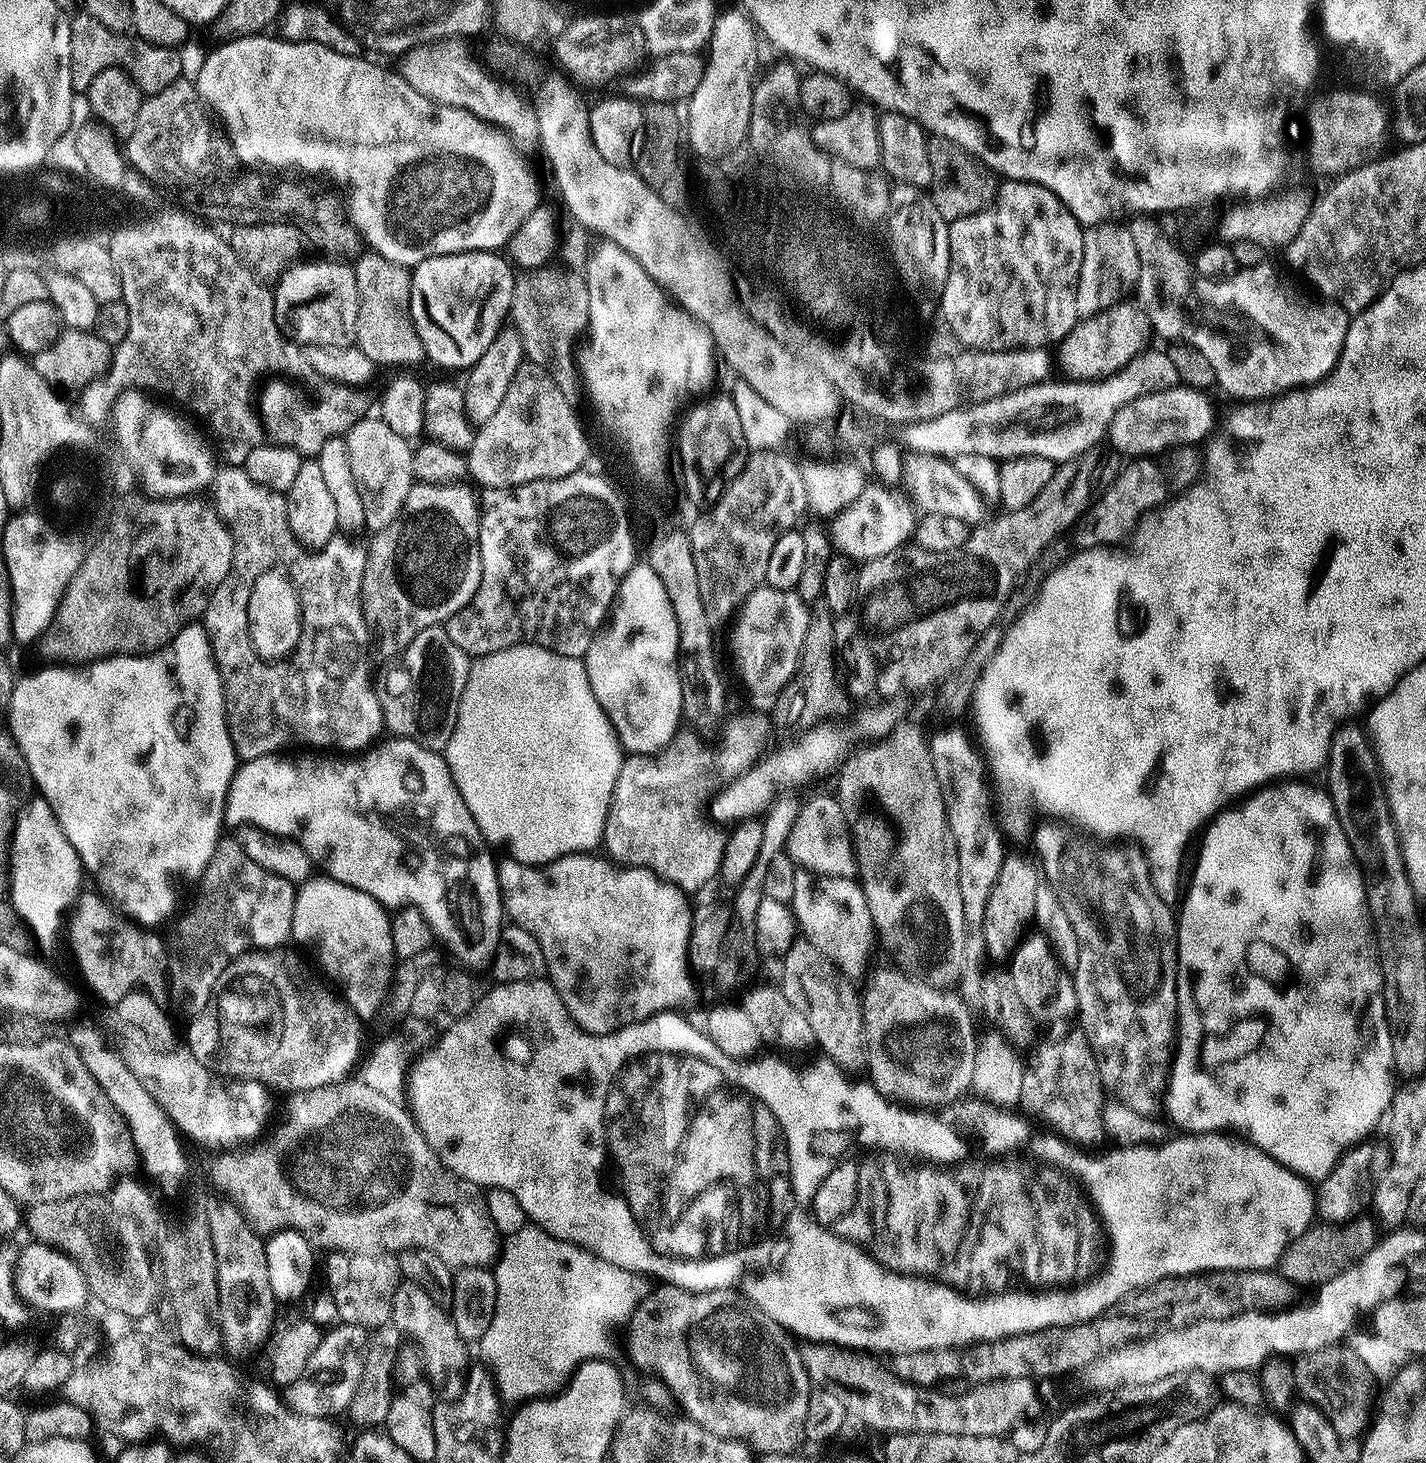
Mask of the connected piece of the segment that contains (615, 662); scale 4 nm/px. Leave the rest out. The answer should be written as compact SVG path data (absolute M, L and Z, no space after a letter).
M637 562L622 578L611 613L582 658L590 678L590 690L594 690L594 698L598 698L625 753L634 756L658 753L669 744L681 727L683 694L686 689L684 684L680 685L680 668L676 665L676 659L681 656L678 622L666 588L647 562Z

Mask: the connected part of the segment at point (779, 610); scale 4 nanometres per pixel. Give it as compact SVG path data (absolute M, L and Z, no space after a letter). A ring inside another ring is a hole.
M767 586L754 589L740 605L734 616L736 626L732 632L736 672L754 695L776 698L794 678L806 637L809 613L809 605L795 590L783 592Z

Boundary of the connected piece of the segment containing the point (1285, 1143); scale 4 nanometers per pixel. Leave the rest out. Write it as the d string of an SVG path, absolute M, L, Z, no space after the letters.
M1296 778L1273 782L1241 799L1235 806L1219 812L1203 829L1204 841L1196 856L1192 885L1188 892L1186 888L1183 893L1180 912L1178 908L1176 1042L1162 1104L1168 1107L1170 1115L1177 1116L1188 1127L1185 1129L1189 1133L1231 1130L1243 1134L1248 1143L1270 1154L1270 1158L1291 1172L1309 1182L1319 1182L1331 1174L1349 1148L1367 1141L1368 1135L1379 1124L1381 1127L1396 1094L1398 1073L1394 1066L1394 1042L1384 1005L1384 979L1380 959L1376 956L1372 917L1368 915L1364 871L1360 869L1360 863L1352 853L1352 844L1338 822L1334 802L1323 787L1315 788L1308 783L1312 782L1301 782Z

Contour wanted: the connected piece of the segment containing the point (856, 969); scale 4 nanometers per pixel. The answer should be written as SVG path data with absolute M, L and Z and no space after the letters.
M803 870L797 871L794 878L794 898L790 907L803 939L813 944L843 976L856 982L864 971L869 971L874 927L866 894L855 879L846 876L818 876Z

